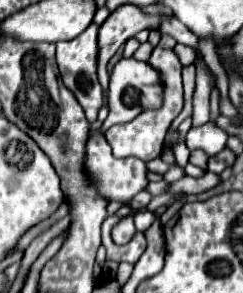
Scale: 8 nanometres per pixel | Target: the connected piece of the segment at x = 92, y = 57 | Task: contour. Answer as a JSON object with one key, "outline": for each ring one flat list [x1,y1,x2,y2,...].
{"outline":[[92,23,88,25,88,29,78,35,76,39,72,41,60,41,56,43,56,61,58,61,58,69,62,73,62,79,64,79,64,85,76,95,78,103,82,105,84,113,86,113,86,119,92,123,96,121,96,115,98,115,98,109,102,107,104,103,104,93,100,91,100,83,96,79,96,65,98,65,98,25]]}

